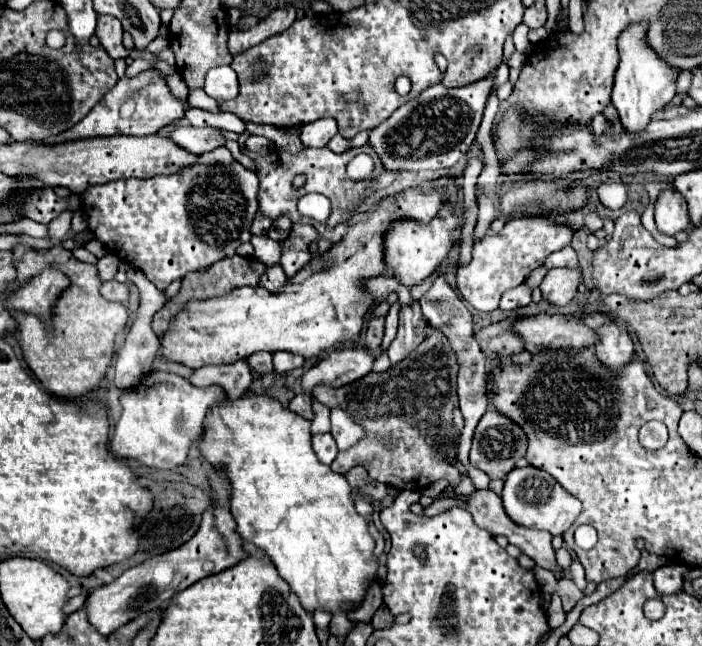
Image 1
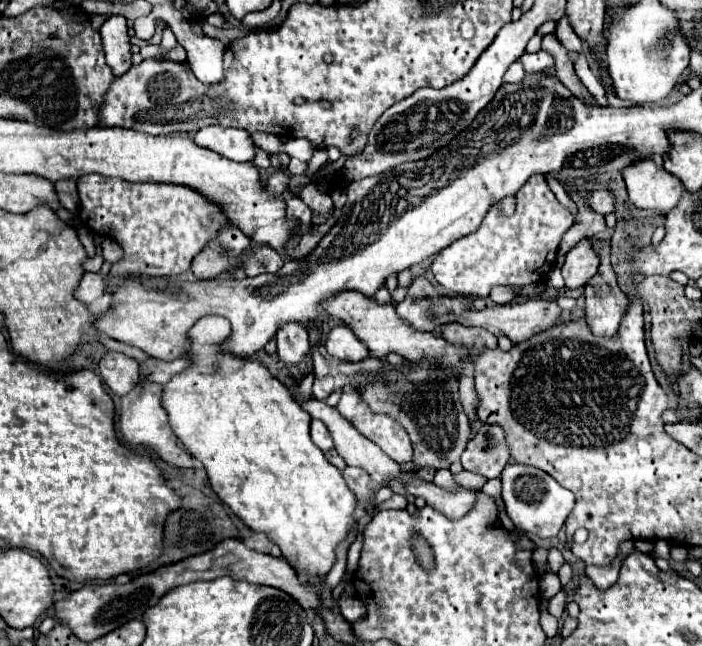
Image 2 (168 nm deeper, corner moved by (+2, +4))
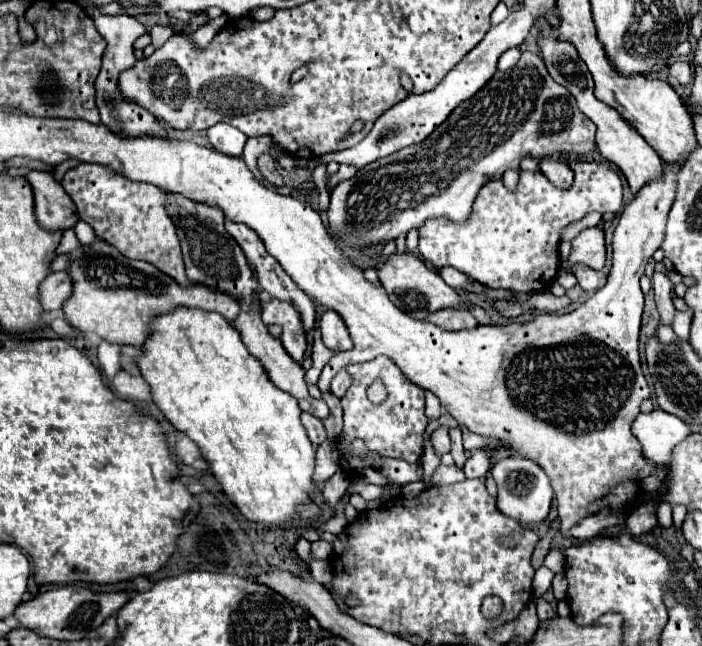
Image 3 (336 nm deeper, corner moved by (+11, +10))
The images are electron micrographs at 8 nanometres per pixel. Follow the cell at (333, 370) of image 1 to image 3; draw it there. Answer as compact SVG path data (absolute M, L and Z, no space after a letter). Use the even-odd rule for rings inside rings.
M326 310L322 314L320 328L322 328L322 340L328 348L332 348L332 350L350 350L352 348L352 338L348 334L348 328L344 326L344 320L334 310Z

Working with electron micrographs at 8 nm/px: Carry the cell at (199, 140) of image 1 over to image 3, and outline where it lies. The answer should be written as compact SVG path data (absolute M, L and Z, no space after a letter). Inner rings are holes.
M216 124L216 126L208 128L206 134L210 138L210 144L216 150L220 150L222 154L242 156L242 150L244 150L244 144L246 144L244 132L232 128L230 124Z

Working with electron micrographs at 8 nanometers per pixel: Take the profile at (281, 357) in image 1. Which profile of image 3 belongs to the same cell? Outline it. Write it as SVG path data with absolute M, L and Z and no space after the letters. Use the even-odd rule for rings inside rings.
M272 298L268 304L264 304L262 320L266 324L280 324L282 326L280 340L282 340L286 352L296 362L302 362L308 342L306 342L306 330L304 330L300 312L290 302L282 302L282 300Z

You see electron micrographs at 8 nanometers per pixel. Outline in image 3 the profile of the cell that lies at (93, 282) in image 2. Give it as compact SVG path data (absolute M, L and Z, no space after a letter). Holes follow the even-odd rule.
M52 272L46 276L46 280L40 284L40 306L44 312L52 312L62 308L64 300L72 294L72 282L68 280L66 272Z

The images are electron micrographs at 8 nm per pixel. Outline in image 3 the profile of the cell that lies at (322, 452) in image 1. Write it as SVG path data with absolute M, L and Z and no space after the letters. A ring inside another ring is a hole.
M302 412L302 426L306 428L306 434L308 434L308 438L310 438L310 442L314 444L314 446L320 446L328 436L326 436L326 430L324 430L324 424L322 424L322 420L320 418L316 418L316 416L312 416L310 412Z

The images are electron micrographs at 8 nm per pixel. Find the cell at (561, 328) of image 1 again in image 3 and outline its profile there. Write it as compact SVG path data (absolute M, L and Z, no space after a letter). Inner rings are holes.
M402 252L402 254L390 254L382 264L376 264L376 272L378 278L382 282L382 286L386 288L390 300L406 314L410 314L412 318L420 318L424 320L428 314L440 310L440 308L464 308L466 306L460 302L460 296L456 294L454 288L450 288L436 270L430 270L422 258L418 258L412 252Z

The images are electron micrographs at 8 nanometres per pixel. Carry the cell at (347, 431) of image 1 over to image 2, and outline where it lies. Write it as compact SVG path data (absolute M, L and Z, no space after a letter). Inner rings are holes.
M353 386L343 388L335 410L397 464L407 464L411 460L413 448L403 426L385 414L373 414L365 402L357 398L357 390L353 390Z

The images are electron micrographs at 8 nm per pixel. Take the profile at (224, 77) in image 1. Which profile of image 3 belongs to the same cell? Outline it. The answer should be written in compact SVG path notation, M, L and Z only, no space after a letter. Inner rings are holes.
M222 14L220 18L214 18L214 20L210 20L208 24L204 24L198 32L194 32L194 34L188 36L188 38L192 38L192 42L194 42L196 46L204 48L204 46L208 46L208 44L212 42L212 38L220 32L220 28L226 24L226 20L228 20L228 16Z

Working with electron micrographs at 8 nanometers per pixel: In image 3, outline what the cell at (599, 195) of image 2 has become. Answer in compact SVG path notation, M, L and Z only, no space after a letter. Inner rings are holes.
M569 156L567 165L574 172L574 182L570 188L556 188L542 172L520 172L520 182L516 190L508 190L502 180L488 180L480 188L470 218L462 224L456 224L448 218L432 218L420 226L420 254L424 256L426 266L438 270L442 266L454 266L466 276L474 278L486 288L504 288L518 294L542 292L554 282L560 268L560 234L572 222L582 220L588 212L618 212L622 206L622 180L618 172L608 162L586 162L576 156Z

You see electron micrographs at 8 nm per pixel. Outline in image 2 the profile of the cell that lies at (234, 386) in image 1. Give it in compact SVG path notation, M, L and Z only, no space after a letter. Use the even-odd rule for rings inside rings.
M149 358L147 362L141 364L141 378L149 380L149 382L159 382L159 384L167 384L175 374L183 372L189 368L189 360L181 358L177 362L161 362L155 358Z

